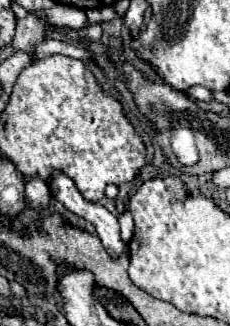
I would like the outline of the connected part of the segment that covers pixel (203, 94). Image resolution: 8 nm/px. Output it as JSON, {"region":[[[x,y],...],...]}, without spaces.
{"region":[[[193,86],[187,90],[187,96],[189,98],[195,98],[195,100],[201,100],[201,102],[211,102],[213,96],[211,96],[211,90],[203,88],[203,86]]]}

